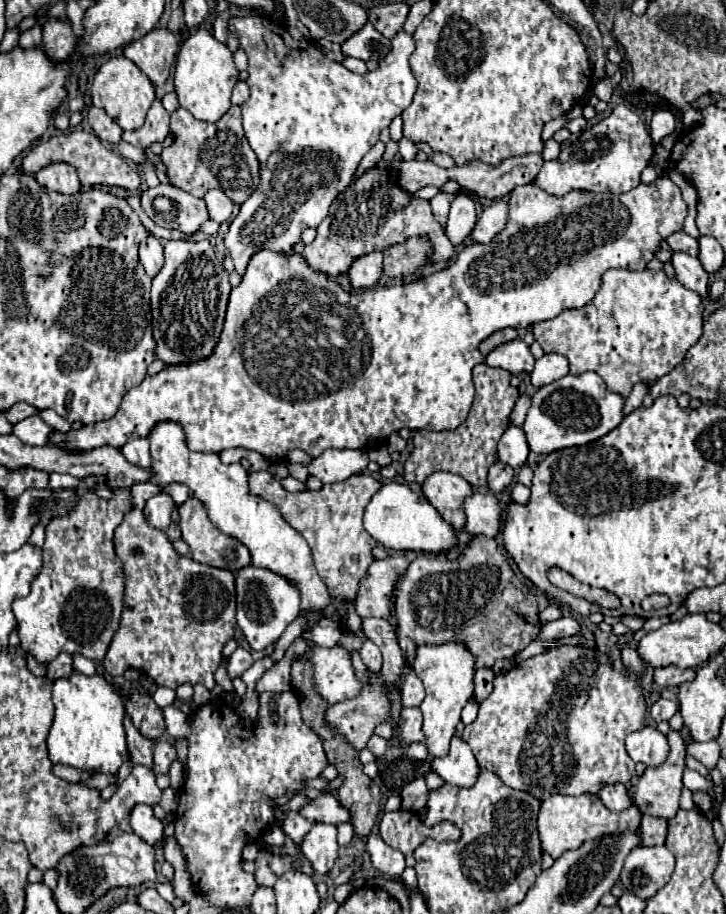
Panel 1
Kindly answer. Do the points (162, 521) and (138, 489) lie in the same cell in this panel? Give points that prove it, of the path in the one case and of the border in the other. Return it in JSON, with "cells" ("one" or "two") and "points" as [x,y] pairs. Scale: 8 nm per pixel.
{"cells":"two","points":[[143,511],[145,504],[147,504],[147,500],[149,500],[149,498],[152,498],[153,496],[155,496],[155,494],[164,491]]}

